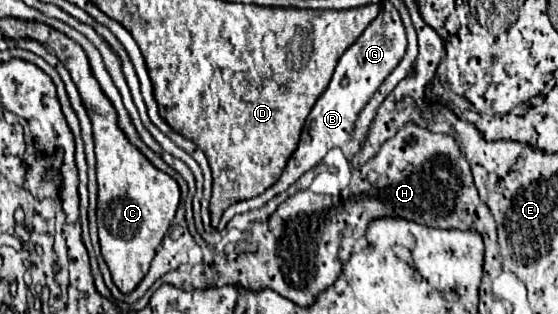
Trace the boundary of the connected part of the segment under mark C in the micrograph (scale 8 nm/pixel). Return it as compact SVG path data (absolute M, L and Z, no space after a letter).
M25 22L25 38L47 44L55 56L69 70L83 106L93 124L95 154L97 154L97 184L99 184L99 206L97 206L97 226L101 254L111 270L115 286L129 294L137 288L143 276L149 270L149 264L155 256L157 246L161 244L179 204L179 186L177 182L155 168L139 148L133 148L117 124L117 110L109 98L101 92L99 82L91 74L91 66L83 48L69 36L57 32L55 28L41 22Z

